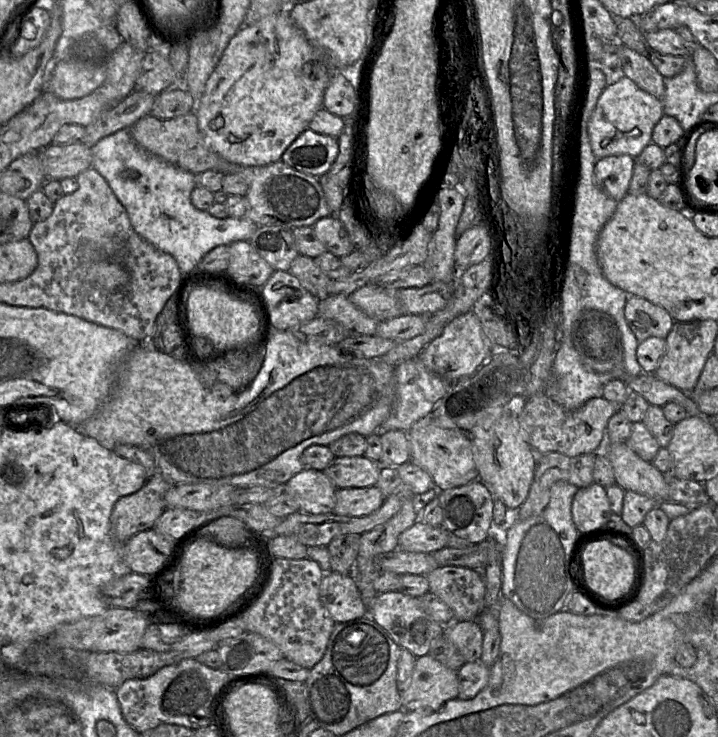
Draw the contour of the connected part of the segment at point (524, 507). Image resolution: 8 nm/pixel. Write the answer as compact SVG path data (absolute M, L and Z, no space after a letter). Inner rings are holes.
M552 452L538 455L528 497L515 512L515 520L524 521L541 514L548 506L551 488L557 482L566 482L579 489L593 484L595 459L596 454L568 457Z

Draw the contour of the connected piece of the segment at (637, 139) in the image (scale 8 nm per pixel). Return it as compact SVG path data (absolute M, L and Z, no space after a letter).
M615 76L599 96L588 121L588 136L594 156L596 159L621 154L638 157L652 142L653 128L663 115L660 99L642 90L630 78Z

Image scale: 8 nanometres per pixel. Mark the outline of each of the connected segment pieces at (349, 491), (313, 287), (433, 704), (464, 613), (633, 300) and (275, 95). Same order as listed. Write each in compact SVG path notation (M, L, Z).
M378 487L337 489L333 513L336 515L362 517L377 511L386 497Z
M298 255L291 263L289 272L317 299L328 296L328 278L316 265L313 258Z
M429 654L417 657L410 683L401 692L402 709L434 711L448 700L458 698L457 672Z
M439 566L427 575L429 591L453 612L455 621L477 620L485 610L486 585L481 571L458 566Z
M630 294L624 315L639 343L650 337L666 339L674 324L673 318L664 308Z
M286 8L285 11L269 15L254 25L242 26L232 38L207 80L204 94L196 101L194 113L198 120L198 127L212 149L232 163L243 166L266 166L280 161L286 149L303 131L308 129L314 115L323 109L324 93L332 80L333 74L335 74L335 69L330 66L330 56L322 48L313 45L308 40L302 29L291 19L288 8Z

